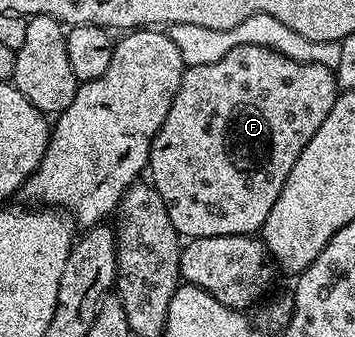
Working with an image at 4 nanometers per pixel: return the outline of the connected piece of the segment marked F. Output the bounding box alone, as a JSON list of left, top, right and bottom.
[148,47,338,238]

